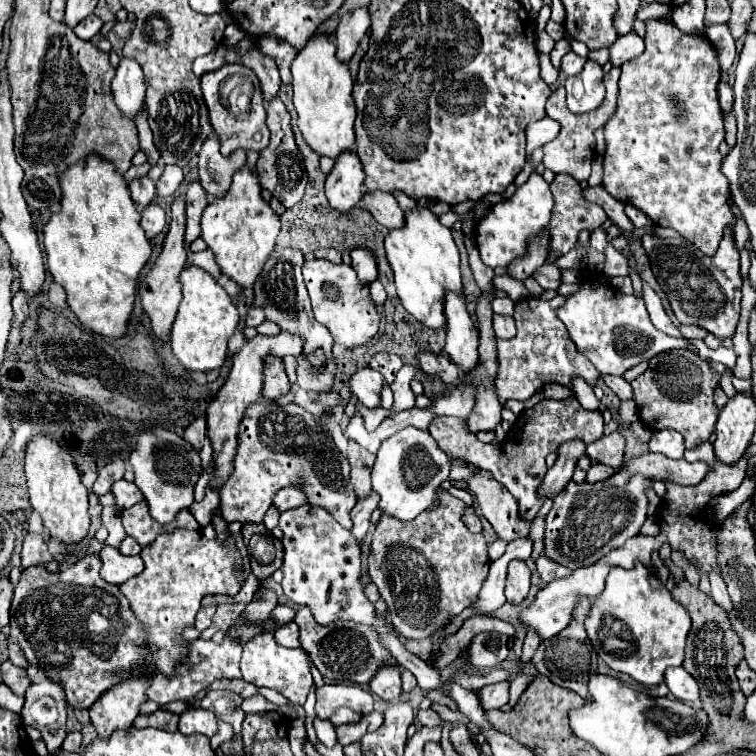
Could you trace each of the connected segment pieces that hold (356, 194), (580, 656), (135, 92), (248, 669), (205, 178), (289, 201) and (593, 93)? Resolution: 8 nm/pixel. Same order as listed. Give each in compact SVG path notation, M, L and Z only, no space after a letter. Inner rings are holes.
M345 152L327 176L325 194L337 212L349 212L363 198L363 168L355 152Z
M581 600L581 604L577 604L575 612L573 612L573 622L569 624L569 628L565 628L561 634L557 634L551 640L545 640L539 644L535 656L533 656L533 664L537 666L537 670L547 676L553 684L569 688L573 692L577 692L581 698L589 700L589 690L587 690L587 682L593 674L597 674L597 654L593 650L591 640L585 634L585 618L589 616L589 608L591 602L589 600Z
M121 58L117 74L111 82L111 90L121 114L129 120L135 120L135 116L143 110L147 90L145 76L135 60Z
M263 632L249 640L243 646L243 656L241 656L241 676L243 680L255 684L255 686L267 686L277 692L281 692L285 698L289 698L293 704L305 704L307 694L313 686L313 676L311 676L311 660L305 650L301 648L285 648L279 646L273 640L273 632Z
M207 138L199 152L199 182L209 196L221 198L231 186L233 174L241 170L245 164L245 150L237 150L233 152L233 156L225 158L219 152L219 140Z
M273 98L271 102L267 102L267 126L271 130L271 142L265 150L259 152L259 160L257 160L259 184L267 188L273 194L273 198L277 198L285 208L293 208L305 194L307 170L291 132L289 112L285 110L285 104L279 98Z
M587 60L579 76L571 76L565 82L567 106L571 112L591 112L601 106L605 98L603 86L603 66Z

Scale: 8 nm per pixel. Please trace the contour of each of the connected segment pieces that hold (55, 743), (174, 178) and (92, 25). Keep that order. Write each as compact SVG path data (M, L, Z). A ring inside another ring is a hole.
M37 668L27 670L31 678L31 686L25 694L25 704L21 710L21 718L25 724L35 726L41 730L43 740L53 754L61 748L65 740L65 720L67 720L67 704L65 694L61 692L59 684L49 682L49 678L43 672L37 672Z
M173 164L165 166L161 178L157 180L157 196L171 196L179 188L179 184L183 182L183 178L185 178L183 168L173 166Z
M91 14L91 16L87 16L81 24L77 24L77 28L75 28L73 32L75 32L79 38L83 38L83 40L91 40L95 34L99 34L101 26L103 26L103 20L101 20L99 16Z

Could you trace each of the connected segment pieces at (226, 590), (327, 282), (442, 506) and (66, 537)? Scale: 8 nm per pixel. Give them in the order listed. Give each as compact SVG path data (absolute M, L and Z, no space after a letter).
M179 528L177 532L171 532L169 536L159 536L149 548L141 550L141 558L145 562L145 570L139 576L123 582L121 592L129 598L135 616L145 624L145 628L149 632L149 640L153 644L151 664L161 668L161 672L165 672L165 676L171 676L177 660L181 660L181 656L185 656L183 642L187 642L187 640L183 638L181 632L185 626L195 624L195 614L199 612L201 598L207 594L217 596L217 594L237 594L239 592L241 584L237 584L237 576L233 570L235 564L241 564L239 550L235 546L235 540L227 540L227 544L221 546L221 544L217 544L217 540L207 540L201 532L189 532L189 530Z
M307 260L303 266L303 278L311 296L315 318L331 332L337 344L355 348L367 344L379 332L381 312L369 296L369 284L361 282L351 264L333 264L329 260Z
M441 488L437 502L437 508L421 512L411 522L381 514L373 530L369 576L389 606L393 628L407 640L423 640L461 614L473 602L489 572L483 534L471 534L461 520L465 502Z
M35 436L25 450L25 476L31 506L39 512L51 538L63 544L81 542L89 530L89 490L81 482L75 458L53 438Z

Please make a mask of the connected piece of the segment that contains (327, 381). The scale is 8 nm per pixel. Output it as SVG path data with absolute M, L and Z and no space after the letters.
M299 356L299 368L297 368L297 384L309 392L317 392L317 394L327 394L333 392L333 382L335 376L331 372L309 372L309 364L305 360L305 356Z

